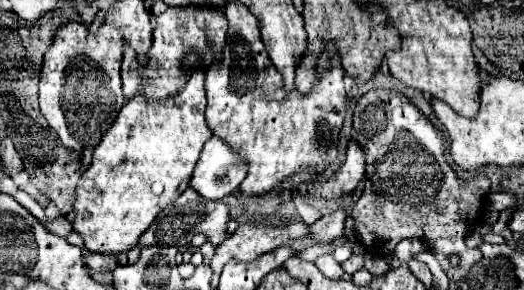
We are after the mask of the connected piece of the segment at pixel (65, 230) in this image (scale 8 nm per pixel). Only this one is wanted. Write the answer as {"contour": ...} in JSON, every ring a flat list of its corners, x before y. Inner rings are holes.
{"contour":[[56,218,56,220,50,220,50,232,66,238,66,236,72,232,72,224,70,224,66,218]]}

